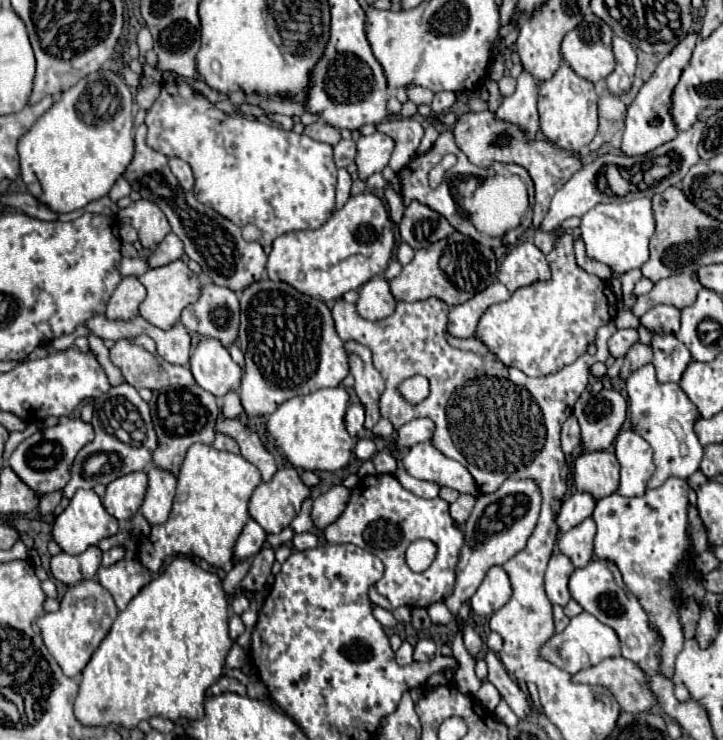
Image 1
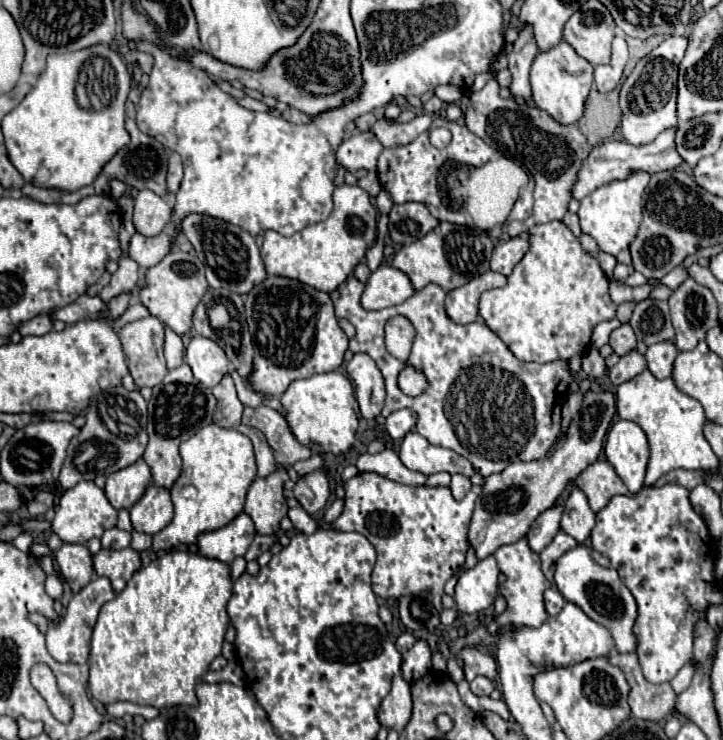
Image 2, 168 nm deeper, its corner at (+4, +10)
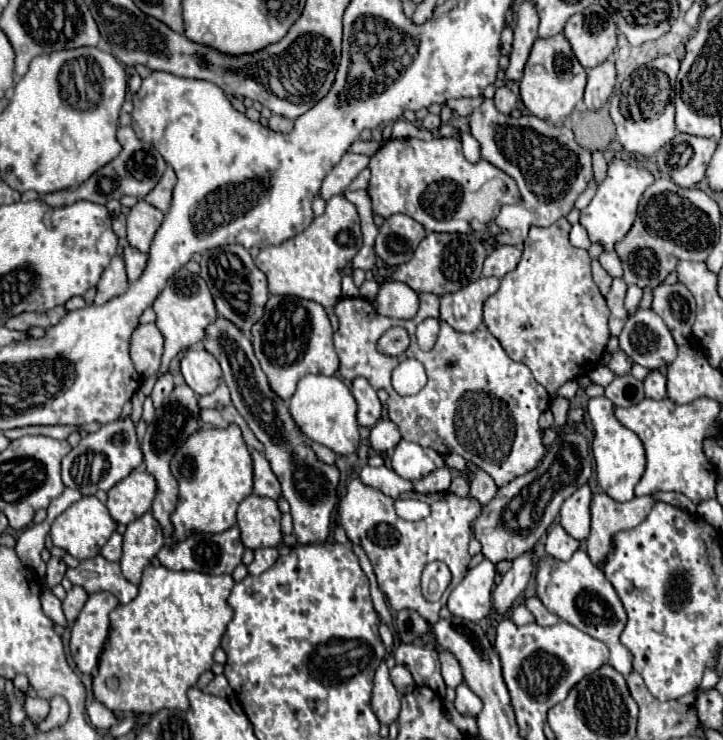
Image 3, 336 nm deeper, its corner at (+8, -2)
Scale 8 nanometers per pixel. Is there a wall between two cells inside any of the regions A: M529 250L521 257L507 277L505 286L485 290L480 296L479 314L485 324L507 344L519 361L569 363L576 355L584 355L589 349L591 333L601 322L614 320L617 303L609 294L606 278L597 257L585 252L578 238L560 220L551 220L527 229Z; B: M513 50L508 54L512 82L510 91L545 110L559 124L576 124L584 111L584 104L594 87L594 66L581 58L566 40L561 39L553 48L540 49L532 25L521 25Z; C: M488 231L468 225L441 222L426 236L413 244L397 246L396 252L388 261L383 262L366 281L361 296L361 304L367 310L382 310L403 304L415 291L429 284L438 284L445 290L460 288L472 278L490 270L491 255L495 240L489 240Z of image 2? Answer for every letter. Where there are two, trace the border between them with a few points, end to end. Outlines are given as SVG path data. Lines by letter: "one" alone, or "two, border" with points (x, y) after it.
A: one
B: two, border (540, 49), (533, 57), (529, 68), (531, 101)
C: two, border (387, 261), (394, 267), (397, 267), (408, 278), (415, 290)

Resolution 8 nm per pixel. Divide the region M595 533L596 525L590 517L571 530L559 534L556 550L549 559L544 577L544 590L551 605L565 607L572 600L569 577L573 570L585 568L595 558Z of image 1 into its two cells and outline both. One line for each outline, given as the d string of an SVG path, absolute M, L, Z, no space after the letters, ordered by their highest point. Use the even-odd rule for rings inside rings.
M587 518L571 530L559 534L556 539L556 550L567 556L575 569L585 568L595 558L595 533L596 525L593 518Z
M555 550L552 553L544 577L544 590L551 605L565 607L572 600L569 593L569 577L573 570L573 563L561 551Z

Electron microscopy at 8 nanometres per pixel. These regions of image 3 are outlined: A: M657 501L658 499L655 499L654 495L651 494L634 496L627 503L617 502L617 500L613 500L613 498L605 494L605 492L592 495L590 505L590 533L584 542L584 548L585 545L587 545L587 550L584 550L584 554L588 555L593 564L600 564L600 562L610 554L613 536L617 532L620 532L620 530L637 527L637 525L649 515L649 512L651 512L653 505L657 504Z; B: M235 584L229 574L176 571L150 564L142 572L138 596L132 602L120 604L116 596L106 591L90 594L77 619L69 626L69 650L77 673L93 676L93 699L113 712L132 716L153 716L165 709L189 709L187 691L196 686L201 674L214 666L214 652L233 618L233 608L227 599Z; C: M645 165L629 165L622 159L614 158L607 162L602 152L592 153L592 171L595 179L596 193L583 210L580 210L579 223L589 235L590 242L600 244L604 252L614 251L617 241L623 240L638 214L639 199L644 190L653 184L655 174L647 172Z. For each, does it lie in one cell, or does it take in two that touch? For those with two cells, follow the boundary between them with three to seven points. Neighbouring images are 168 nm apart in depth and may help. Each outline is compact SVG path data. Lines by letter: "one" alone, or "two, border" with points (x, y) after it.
A: one
B: two, border (119, 604), (107, 616), (109, 629), (98, 655), (97, 667), (93, 676)
C: two, border (609, 161), (605, 176), (597, 186)

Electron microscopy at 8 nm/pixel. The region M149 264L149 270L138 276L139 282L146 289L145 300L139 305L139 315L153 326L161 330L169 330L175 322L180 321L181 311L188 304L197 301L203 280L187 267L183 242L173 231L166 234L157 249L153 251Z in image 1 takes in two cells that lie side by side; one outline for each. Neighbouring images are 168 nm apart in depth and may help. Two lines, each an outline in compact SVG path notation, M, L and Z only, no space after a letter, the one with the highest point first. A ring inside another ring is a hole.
M171 231L165 235L163 241L153 251L149 264L151 268L159 267L182 258L185 258L183 242L179 240L177 234Z
M185 258L177 259L163 266L149 267L149 270L138 276L139 282L146 289L145 300L139 305L139 315L161 330L169 330L175 322L180 321L181 311L197 301L203 280L192 273L187 265Z

